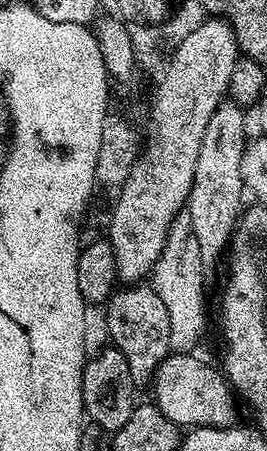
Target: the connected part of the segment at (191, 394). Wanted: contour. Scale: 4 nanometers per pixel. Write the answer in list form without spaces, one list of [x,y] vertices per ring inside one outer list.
[[[173,352],[159,364],[153,377],[152,401],[179,428],[206,426],[207,428],[227,428],[238,425],[237,406],[233,387],[216,365],[208,366],[197,359],[193,352]]]

